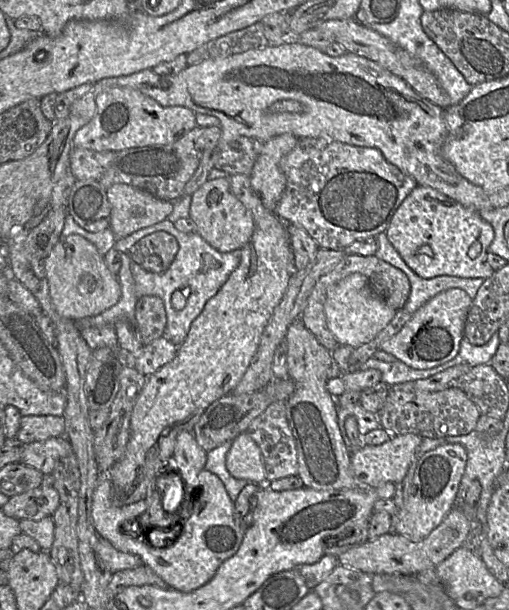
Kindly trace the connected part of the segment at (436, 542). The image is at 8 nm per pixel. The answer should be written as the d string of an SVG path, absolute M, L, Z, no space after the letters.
M453 507L443 521L422 540L413 541L397 532L390 532L374 540L368 539L364 543L350 548L337 558L341 565L371 575L380 573L416 575L425 569L436 568L456 549L464 546L471 529L472 523L462 510Z

